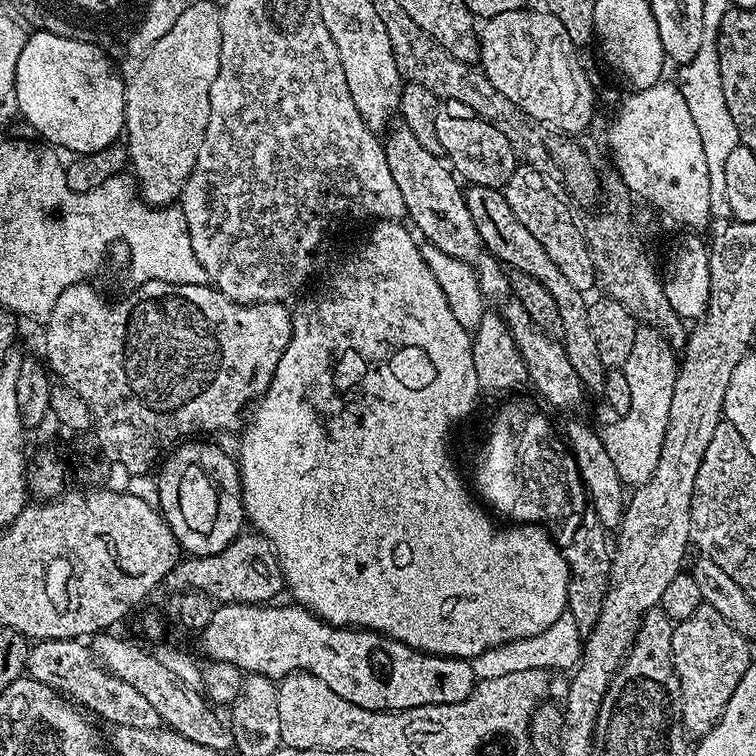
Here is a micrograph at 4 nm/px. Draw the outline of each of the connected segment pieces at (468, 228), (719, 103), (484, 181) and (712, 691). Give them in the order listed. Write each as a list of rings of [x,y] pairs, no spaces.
[[[394,128],[387,133],[388,140],[386,136],[383,141],[384,153],[390,174],[394,182],[398,182],[407,219],[416,223],[415,231],[421,237],[424,235],[423,239],[427,243],[438,246],[438,250],[459,260],[471,261],[476,248],[481,247],[480,235],[470,218],[470,210],[464,201],[465,189],[460,188],[461,181],[457,173],[450,167],[447,159],[430,154],[430,150],[426,150],[426,146],[422,146],[422,142],[414,138],[414,133],[409,128]]]
[[[700,55],[679,69],[680,80],[678,87],[682,98],[686,98],[686,106],[690,106],[690,114],[694,117],[694,126],[698,126],[698,134],[702,134],[702,150],[708,148],[706,162],[708,171],[714,177],[712,185],[712,215],[719,218],[731,217],[732,212],[726,198],[726,174],[724,173],[724,163],[726,158],[730,158],[728,148],[732,147],[732,140],[740,140],[738,126],[734,126],[734,118],[728,120],[730,114],[726,105],[726,97],[722,91],[722,74],[718,70],[718,60],[700,60]]]
[[[457,100],[443,101],[436,110],[436,133],[443,155],[469,185],[503,189],[518,167],[518,157],[506,134],[493,121],[483,120],[470,106]]]
[[[706,603],[701,604],[700,608],[685,620],[688,624],[682,620],[679,621],[684,628],[680,627],[678,623],[676,624],[680,632],[677,632],[674,627],[672,629],[672,635],[676,638],[676,653],[672,655],[672,667],[678,679],[684,676],[684,683],[680,685],[678,693],[684,724],[693,732],[693,737],[699,738],[707,734],[722,718],[734,690],[738,690],[738,682],[742,682],[742,674],[746,674],[746,670],[754,662],[753,645],[742,634],[738,634],[738,630],[734,630],[734,626],[730,626],[726,622],[726,618],[722,618],[722,614],[718,614],[718,610],[714,610]]]

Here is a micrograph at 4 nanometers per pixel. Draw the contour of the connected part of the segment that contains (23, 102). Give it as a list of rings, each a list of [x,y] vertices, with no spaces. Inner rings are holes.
[[[33,31],[27,37],[22,46],[22,54],[18,54],[18,70],[16,71],[16,106],[19,115],[24,115],[24,120],[37,132],[41,141],[47,142],[49,145],[55,146],[57,149],[70,152],[69,154],[86,155],[91,152],[102,150],[117,143],[121,139],[122,133],[125,131],[124,126],[124,97],[126,95],[125,77],[120,77],[116,73],[114,65],[108,61],[109,53],[102,47],[99,52],[92,52],[92,45],[86,42],[71,41],[70,38],[62,38],[56,34],[41,31]]]

